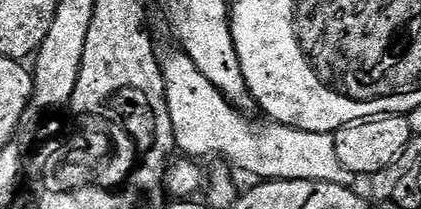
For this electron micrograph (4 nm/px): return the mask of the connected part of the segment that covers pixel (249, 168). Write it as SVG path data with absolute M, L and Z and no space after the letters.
M176 52L162 59L161 80L167 85L167 107L175 129L175 145L180 151L183 150L184 155L203 160L206 154L220 154L221 157L228 158L223 160L230 163L236 171L239 169L247 174L256 174L256 179L259 180L313 180L342 186L352 185L353 176L349 168L345 168L345 164L341 164L337 156L334 133L318 134L298 130L292 126L278 124L254 126L253 123L246 122L243 119L246 117L223 99L221 92L217 92L217 88L213 88L213 84L209 84L209 80L205 80L201 72L197 72L193 60L189 60L189 56L182 52Z

